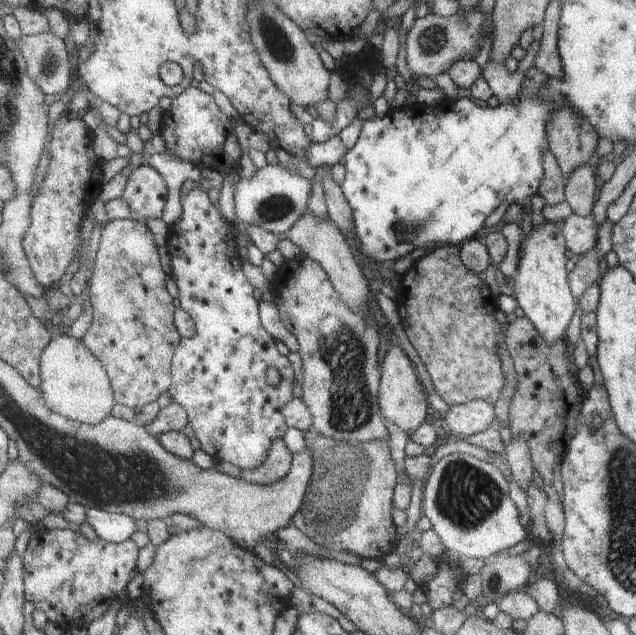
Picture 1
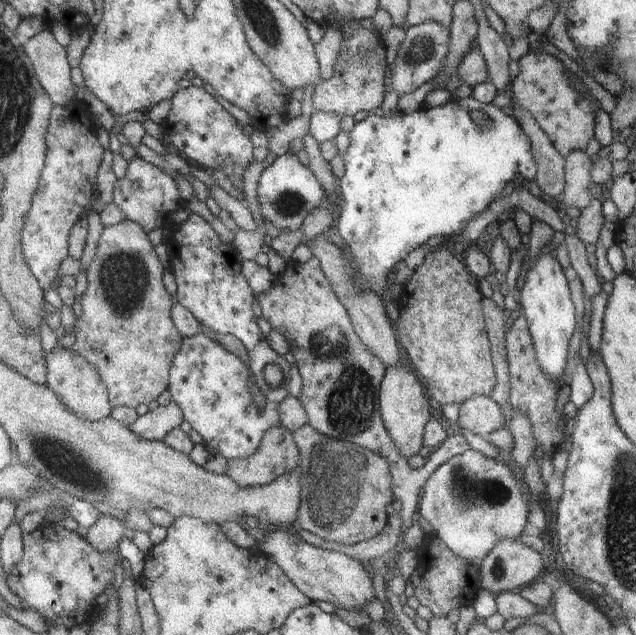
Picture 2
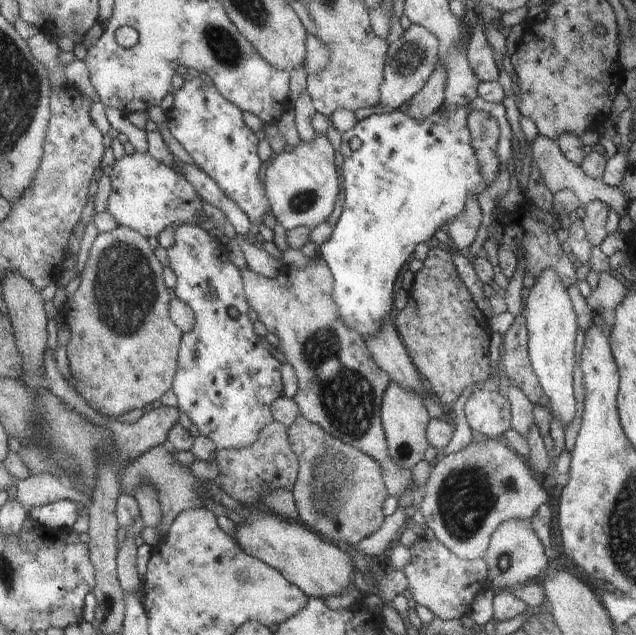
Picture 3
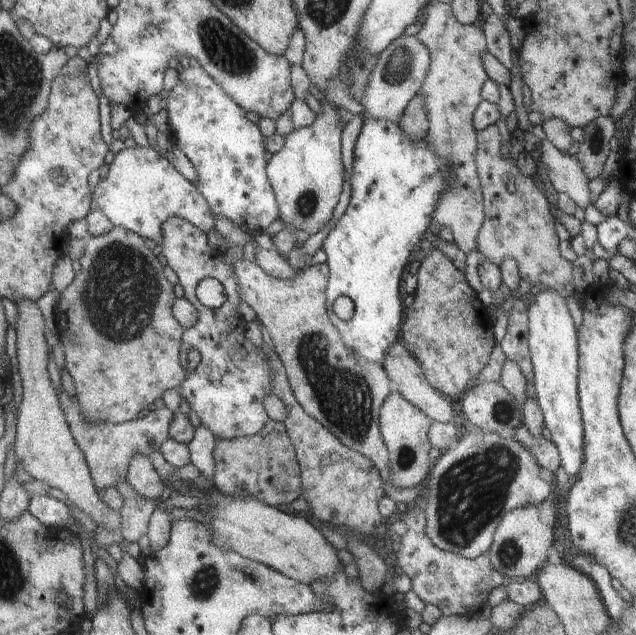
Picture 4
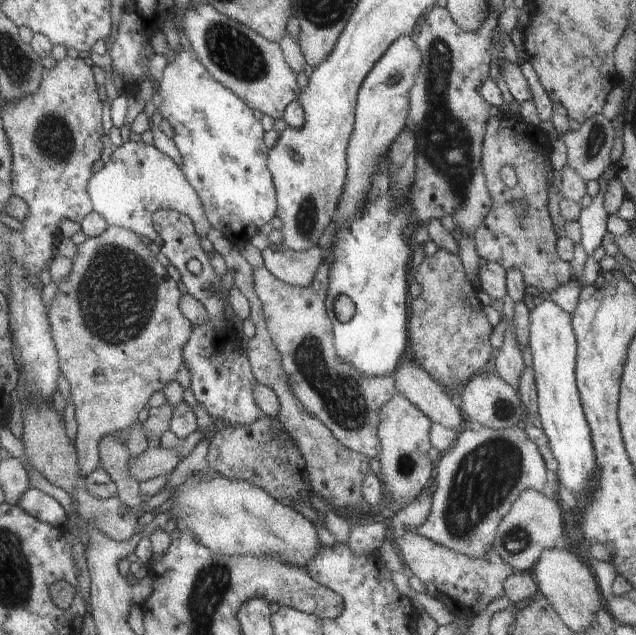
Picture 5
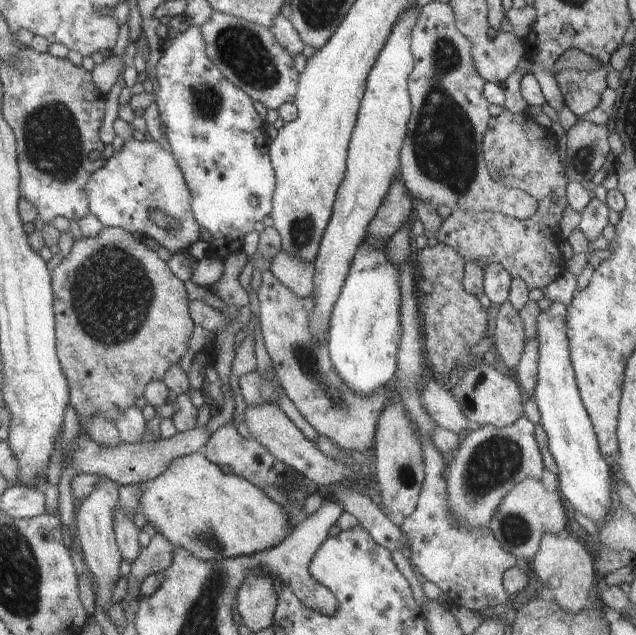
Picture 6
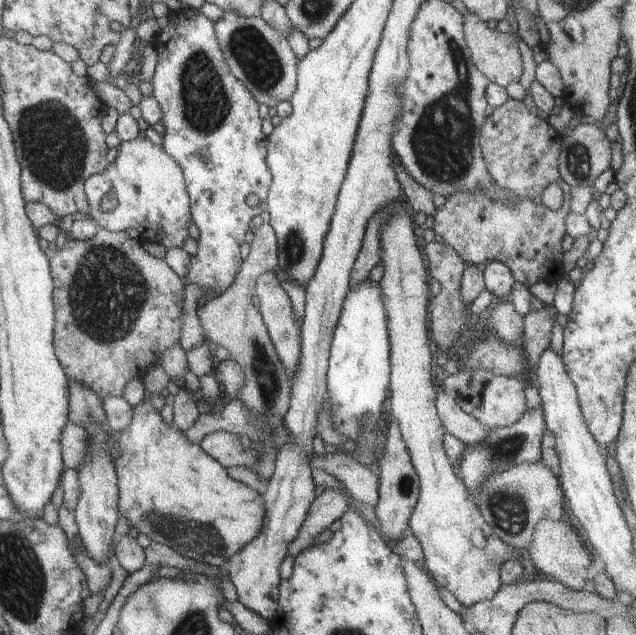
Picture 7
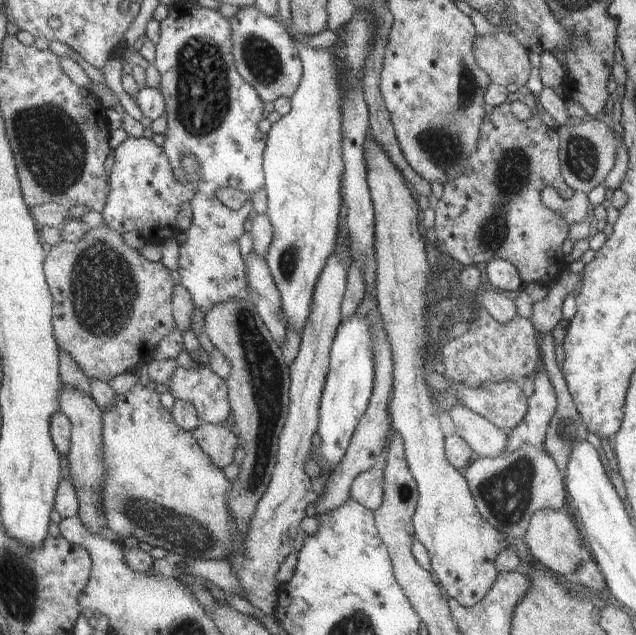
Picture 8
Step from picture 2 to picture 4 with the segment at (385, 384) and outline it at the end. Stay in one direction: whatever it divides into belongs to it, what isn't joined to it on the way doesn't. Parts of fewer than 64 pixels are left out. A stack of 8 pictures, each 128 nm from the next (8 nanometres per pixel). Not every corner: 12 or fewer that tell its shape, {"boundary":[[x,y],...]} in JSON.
{"boundary":[[398,391],[379,410],[391,484],[429,476],[433,423]]}

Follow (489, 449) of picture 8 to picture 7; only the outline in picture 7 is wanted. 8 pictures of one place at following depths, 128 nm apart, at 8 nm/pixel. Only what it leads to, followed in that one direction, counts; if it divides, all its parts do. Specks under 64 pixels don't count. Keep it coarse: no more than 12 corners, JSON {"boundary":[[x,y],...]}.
{"boundary":[[444,391],[435,405],[445,430],[468,447],[491,431]]}

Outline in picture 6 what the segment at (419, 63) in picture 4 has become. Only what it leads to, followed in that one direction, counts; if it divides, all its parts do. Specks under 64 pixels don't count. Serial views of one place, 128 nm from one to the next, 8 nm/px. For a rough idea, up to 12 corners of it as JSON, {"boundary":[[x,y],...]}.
{"boundary":[[416,4],[367,76],[345,177],[313,262],[309,329],[327,342],[349,261],[411,115]]}

